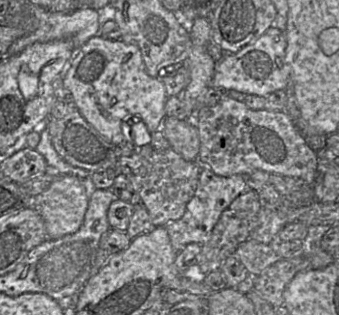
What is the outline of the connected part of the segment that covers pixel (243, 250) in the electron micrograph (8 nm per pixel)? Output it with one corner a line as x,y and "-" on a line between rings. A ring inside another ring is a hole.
252,239
240,243
234,256
241,261
248,273
253,276
259,275
268,266
280,260
273,244
265,244

